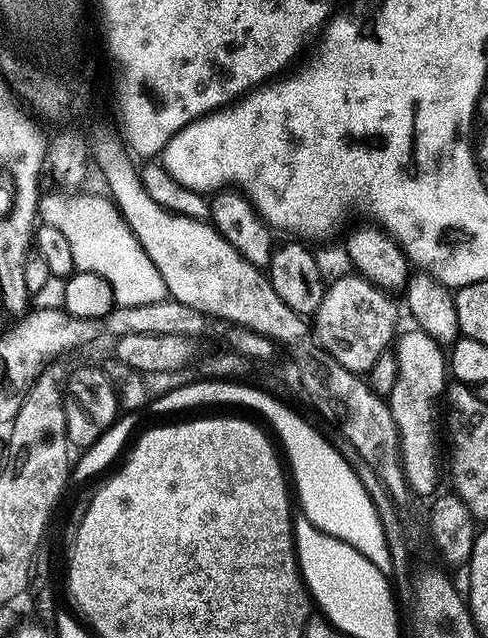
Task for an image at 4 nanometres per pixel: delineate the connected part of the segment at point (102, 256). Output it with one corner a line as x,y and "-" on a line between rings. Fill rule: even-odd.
57,191
59,192
51,192
48,196
46,193
42,197
41,220
49,226
57,226
57,230
61,230
65,238
69,238
73,262
78,271
93,272
97,269
113,286
116,305
121,308
132,308
168,299
169,293
163,275
141,246
130,224
124,220
122,213
106,195
71,196
75,194
-
95,244
103,244
96,260

